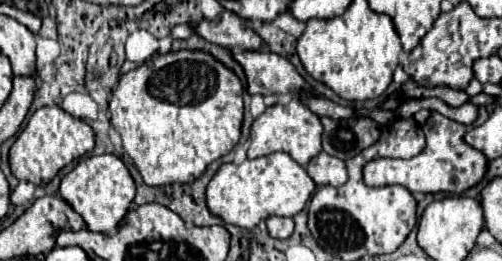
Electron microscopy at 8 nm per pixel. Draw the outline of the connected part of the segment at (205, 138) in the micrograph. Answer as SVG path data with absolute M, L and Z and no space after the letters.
M193 50L167 52L163 56L155 56L155 58L147 60L143 66L135 68L135 70L131 70L131 72L127 72L127 74L123 74L119 78L119 82L117 82L115 90L113 90L113 98L109 100L111 124L119 132L121 140L123 140L125 154L129 154L133 158L133 162L135 162L135 166L137 166L137 170L143 176L143 180L145 180L147 186L165 186L165 184L175 184L175 182L179 182L179 184L191 184L191 182L195 182L205 172L205 168L213 160L225 156L239 142L241 122L243 122L243 98L241 98L241 94L243 94L243 86L241 86L239 78L231 70L227 70L221 62L217 62L211 54L207 54L207 52L193 52Z

